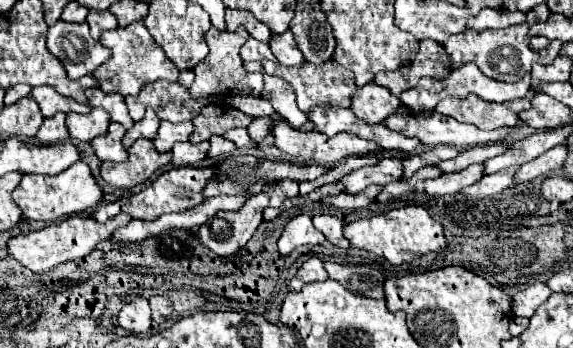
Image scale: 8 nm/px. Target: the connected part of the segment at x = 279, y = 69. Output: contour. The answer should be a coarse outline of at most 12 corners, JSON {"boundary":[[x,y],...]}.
{"boundary":[[334,60],[284,68],[262,62],[298,96],[298,108],[350,108],[354,76]]}

